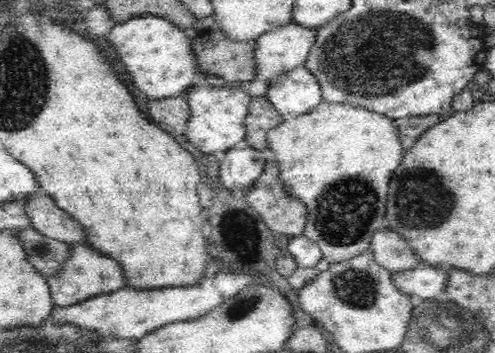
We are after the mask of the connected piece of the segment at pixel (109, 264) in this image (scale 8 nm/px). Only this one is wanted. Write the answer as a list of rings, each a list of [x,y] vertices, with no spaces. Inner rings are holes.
[[[74,245],[72,261],[66,265],[64,273],[60,277],[48,279],[52,286],[54,303],[59,307],[76,305],[96,295],[106,294],[130,287],[130,276],[126,274],[126,267],[114,259],[114,256],[104,254],[94,246]]]

